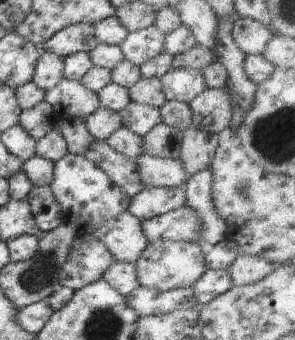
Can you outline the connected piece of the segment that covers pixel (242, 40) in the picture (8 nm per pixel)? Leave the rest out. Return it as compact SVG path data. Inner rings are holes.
M240 17L232 23L231 35L236 46L245 55L262 55L268 40L274 35L258 20Z

